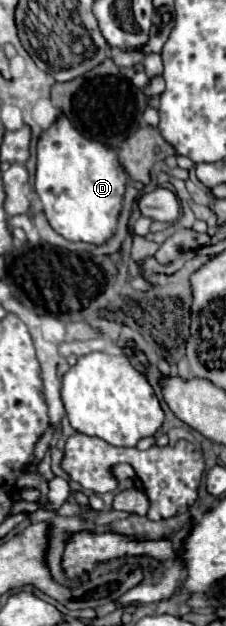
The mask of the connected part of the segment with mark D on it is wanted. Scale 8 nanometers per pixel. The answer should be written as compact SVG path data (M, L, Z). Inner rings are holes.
M65 115L41 133L37 143L37 173L35 173L35 191L43 203L43 213L49 225L69 241L85 241L93 245L103 245L109 241L117 229L117 219L123 209L127 175L117 159L117 151L105 143L85 139Z

